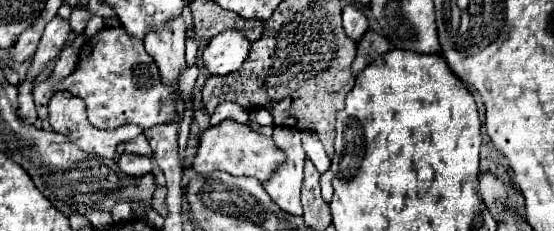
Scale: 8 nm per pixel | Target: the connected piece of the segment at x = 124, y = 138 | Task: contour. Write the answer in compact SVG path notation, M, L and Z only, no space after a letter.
M56 92L50 102L48 102L48 120L52 124L52 130L58 132L58 134L64 134L70 142L74 142L76 146L80 146L86 154L98 154L98 156L104 156L104 158L114 158L116 154L116 146L120 142L128 142L132 138L136 138L138 134L142 134L140 126L120 126L116 130L100 130L100 128L94 128L88 118L86 118L86 106L84 106L84 100L68 94L68 92Z

